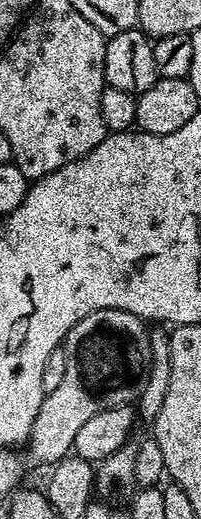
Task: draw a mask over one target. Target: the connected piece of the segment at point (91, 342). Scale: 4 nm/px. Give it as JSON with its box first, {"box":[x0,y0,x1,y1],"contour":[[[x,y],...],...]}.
{"box":[26,309,152,467],"contour":[[[103,309],[86,315],[64,338],[63,351],[66,355],[66,376],[55,391],[44,394],[42,407],[38,407],[38,415],[34,419],[34,427],[26,442],[26,450],[36,461],[41,461],[45,467],[51,467],[56,462],[73,452],[74,435],[85,423],[94,419],[98,411],[113,409],[119,405],[132,405],[142,395],[142,387],[146,387],[148,368],[152,362],[149,330],[140,318],[126,311]]]}

